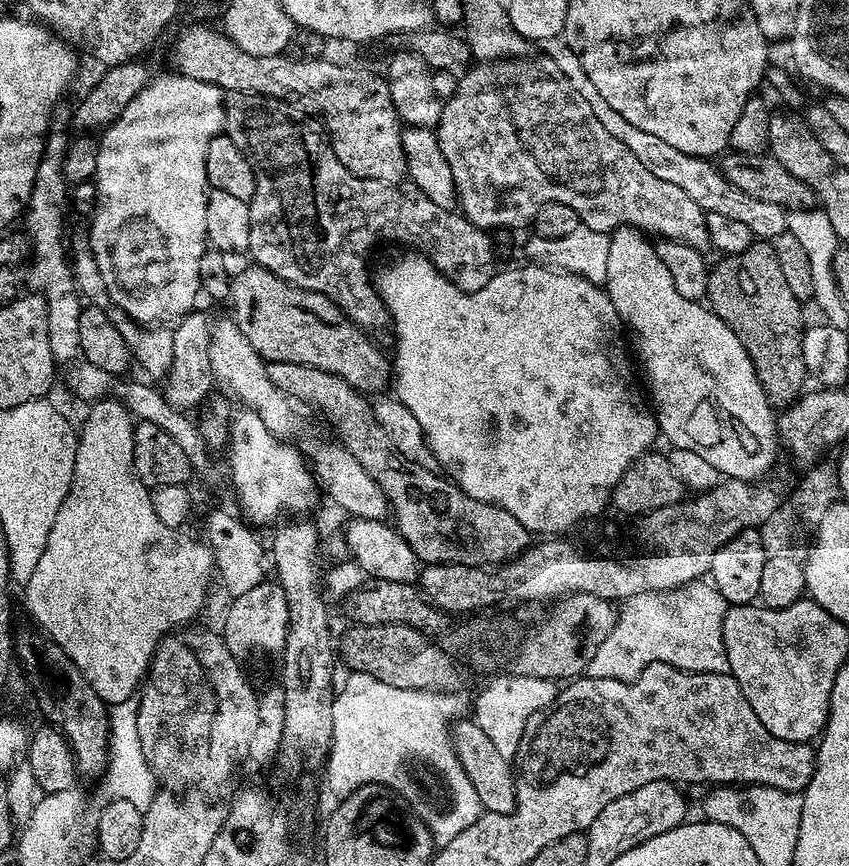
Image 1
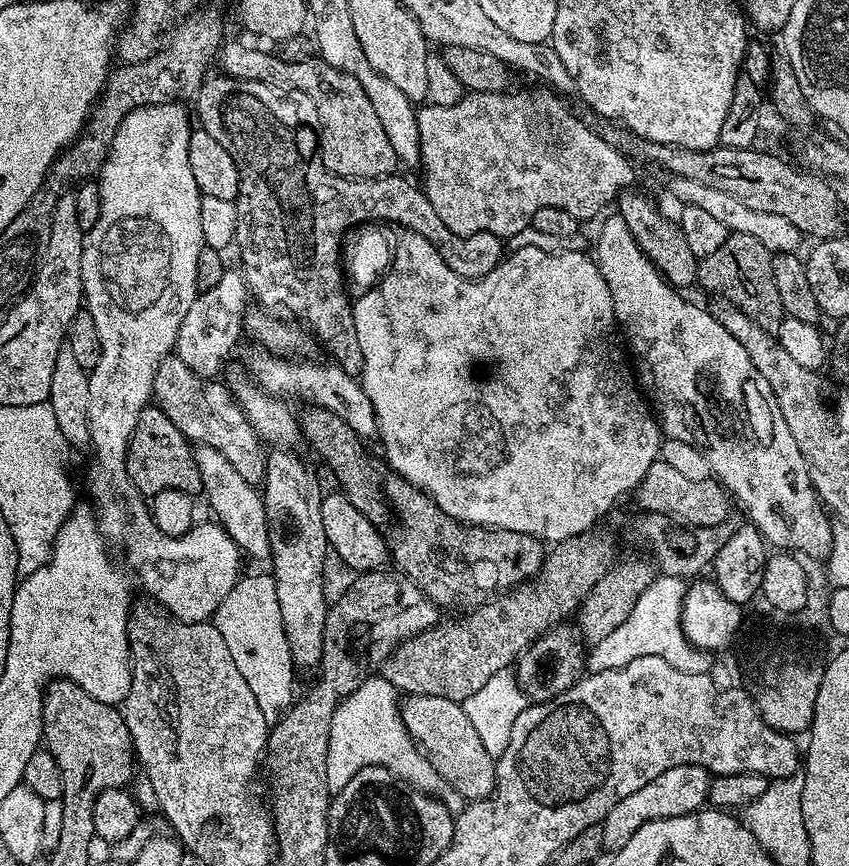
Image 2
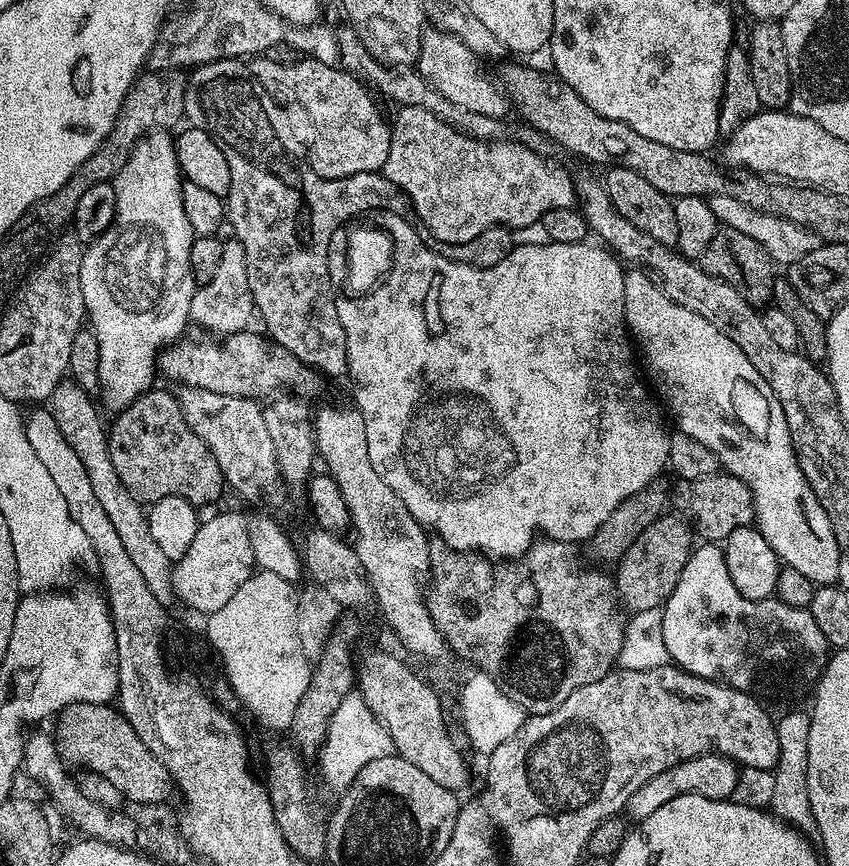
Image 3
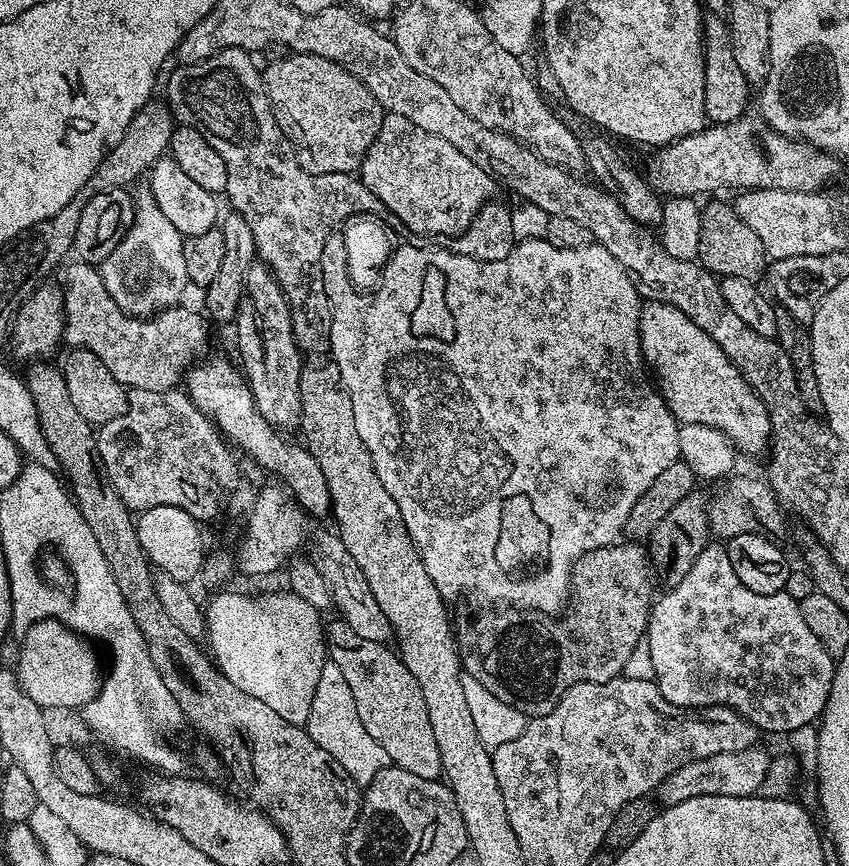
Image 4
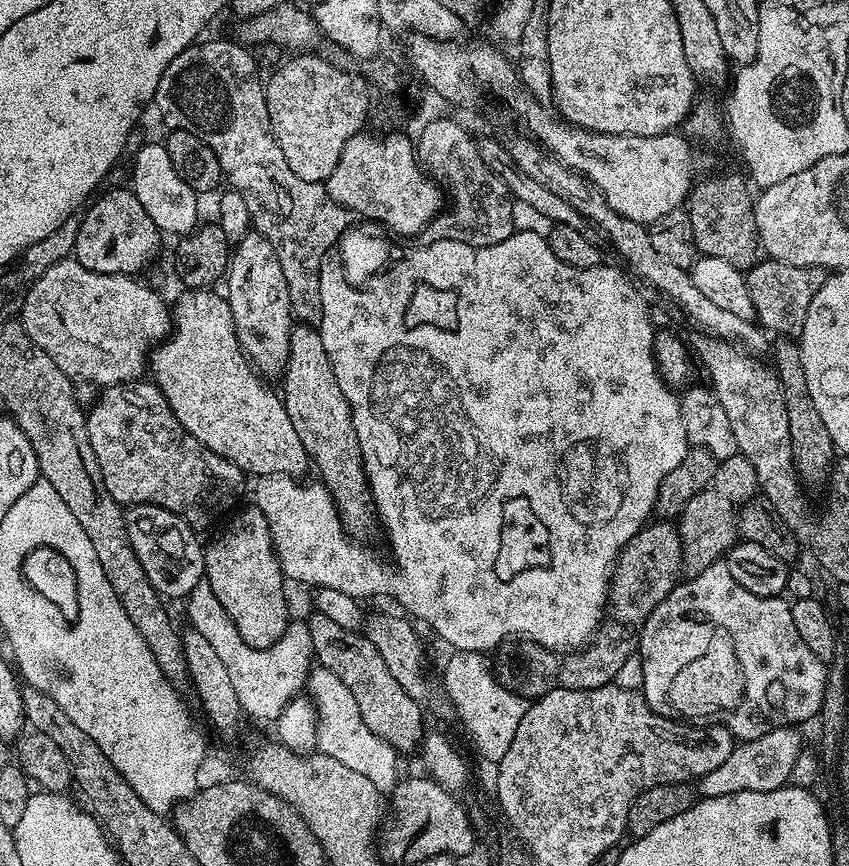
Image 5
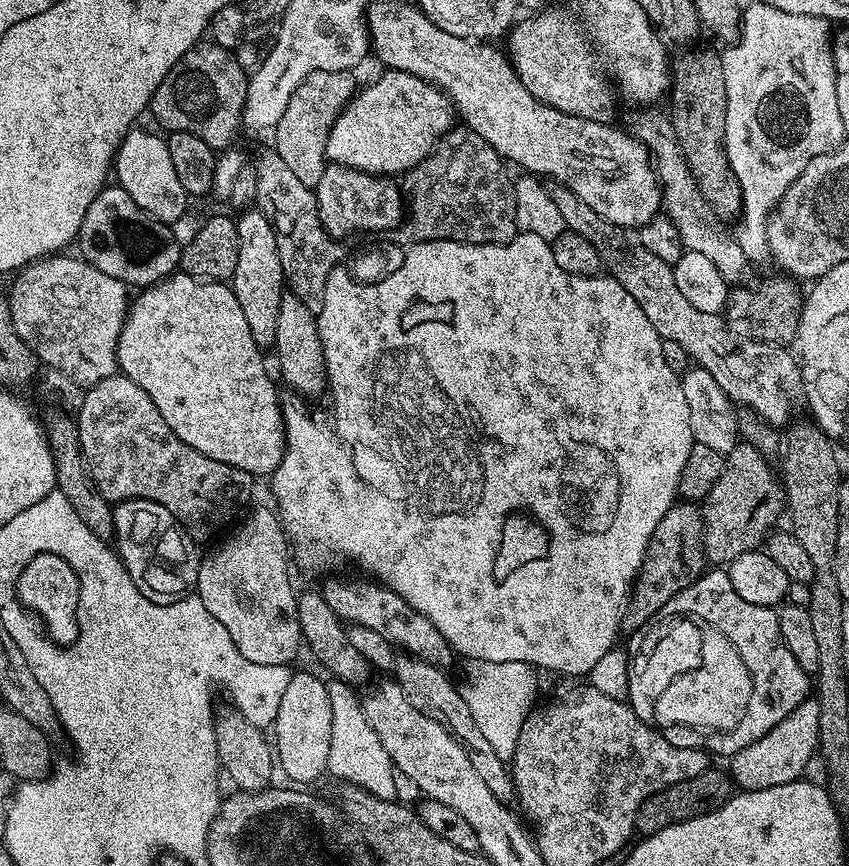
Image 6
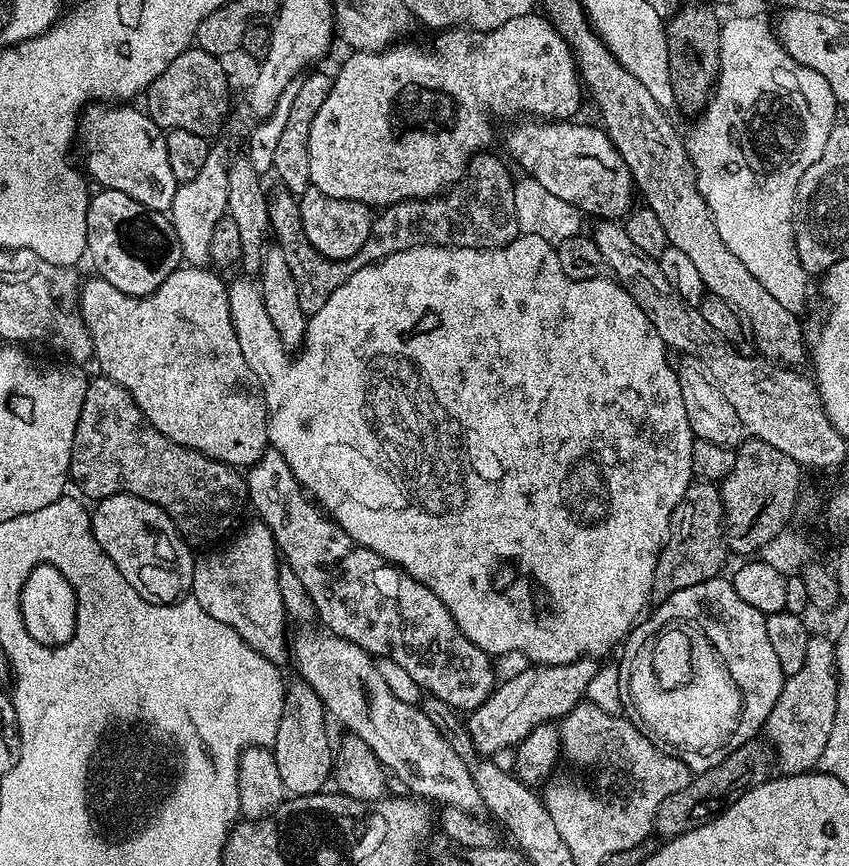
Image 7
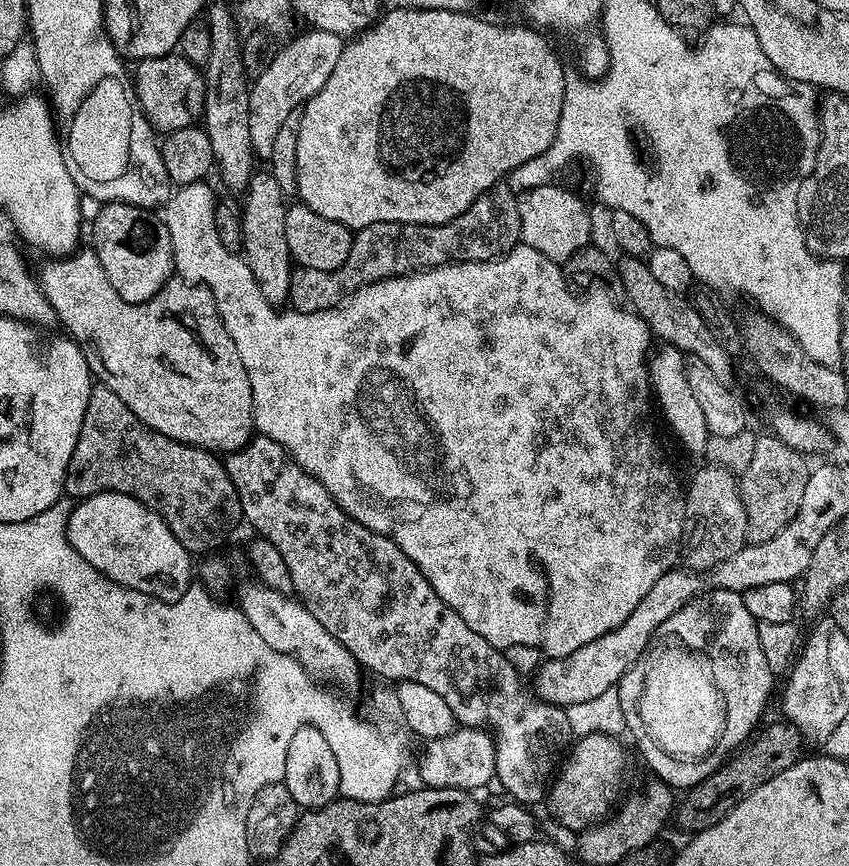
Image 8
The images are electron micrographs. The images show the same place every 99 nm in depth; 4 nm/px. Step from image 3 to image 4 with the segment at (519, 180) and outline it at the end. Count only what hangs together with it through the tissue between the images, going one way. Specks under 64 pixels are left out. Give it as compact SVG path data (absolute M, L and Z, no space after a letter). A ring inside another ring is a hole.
M387 113L370 146L364 155L364 161L358 169L358 179L379 198L385 209L389 208L412 232L429 232L432 236L449 236L455 238L470 227L476 220L484 205L493 199L498 181L482 166L470 162L462 150L450 146L438 138L438 134L430 134L422 130L422 126L414 126L410 118L402 114Z

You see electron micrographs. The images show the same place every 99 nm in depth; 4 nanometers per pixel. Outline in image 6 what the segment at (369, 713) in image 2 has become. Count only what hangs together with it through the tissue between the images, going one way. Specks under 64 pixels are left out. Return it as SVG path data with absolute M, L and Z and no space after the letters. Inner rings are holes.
M331 681L328 685L332 723L330 725L330 746L327 771L347 785L366 789L379 800L393 801L398 781L392 759L382 746L373 728L366 722L361 701L350 694L345 681Z

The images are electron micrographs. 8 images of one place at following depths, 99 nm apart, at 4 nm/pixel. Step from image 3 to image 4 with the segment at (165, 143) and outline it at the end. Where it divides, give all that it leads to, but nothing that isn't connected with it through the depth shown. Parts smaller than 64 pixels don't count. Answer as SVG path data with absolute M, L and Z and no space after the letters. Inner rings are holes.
M141 190L134 196L134 215L128 233L114 246L114 250L98 266L98 271L110 298L129 316L147 318L165 308L181 303L180 295L189 287L186 274L186 257L182 255L185 237L166 222L158 202L151 192Z

